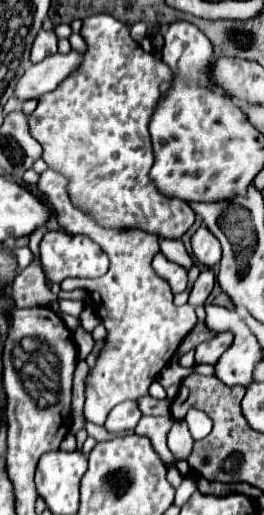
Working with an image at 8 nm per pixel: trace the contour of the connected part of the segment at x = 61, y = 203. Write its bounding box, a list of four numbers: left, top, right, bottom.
[39,169,197,425]

